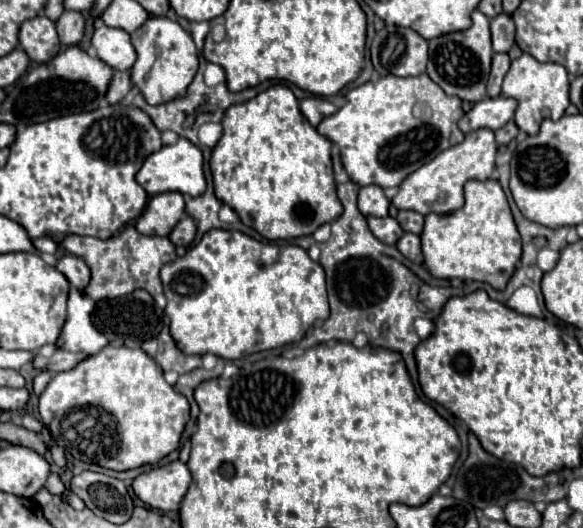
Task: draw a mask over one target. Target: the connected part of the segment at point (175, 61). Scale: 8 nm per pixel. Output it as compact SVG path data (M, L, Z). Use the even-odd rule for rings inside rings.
M155 16L149 18L143 26L139 26L131 34L131 40L137 50L137 62L131 68L131 80L147 98L147 102L159 104L183 96L199 66L197 48L189 32L185 32L179 22L169 20L167 16Z

